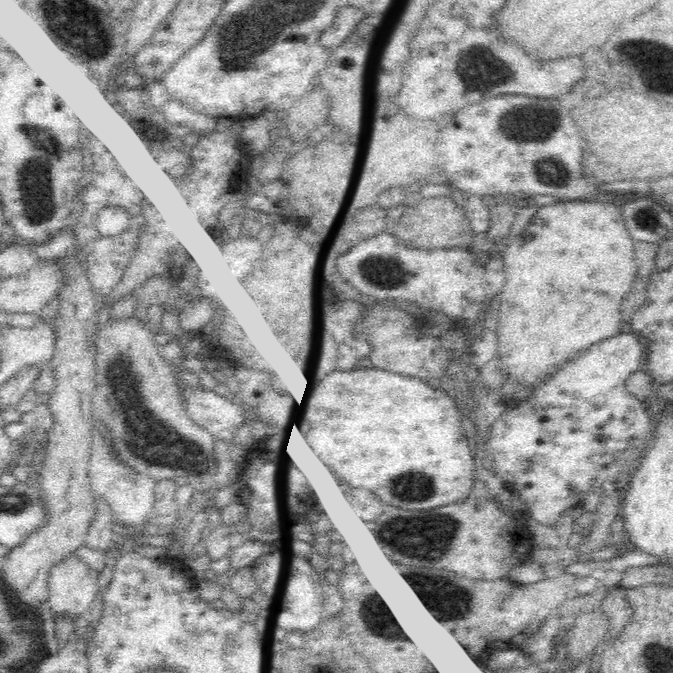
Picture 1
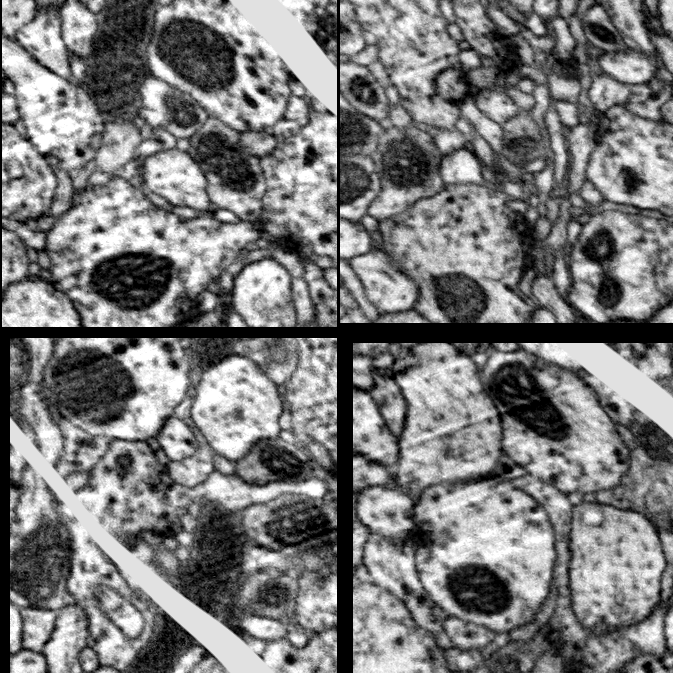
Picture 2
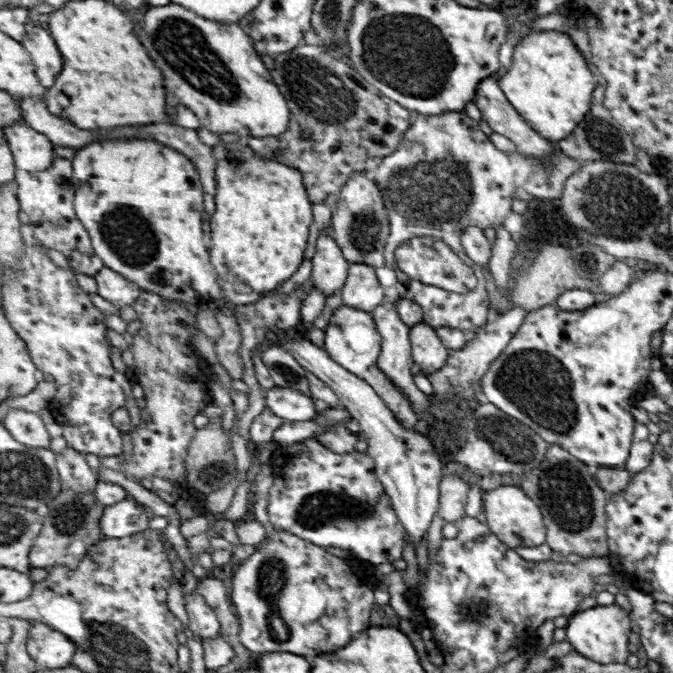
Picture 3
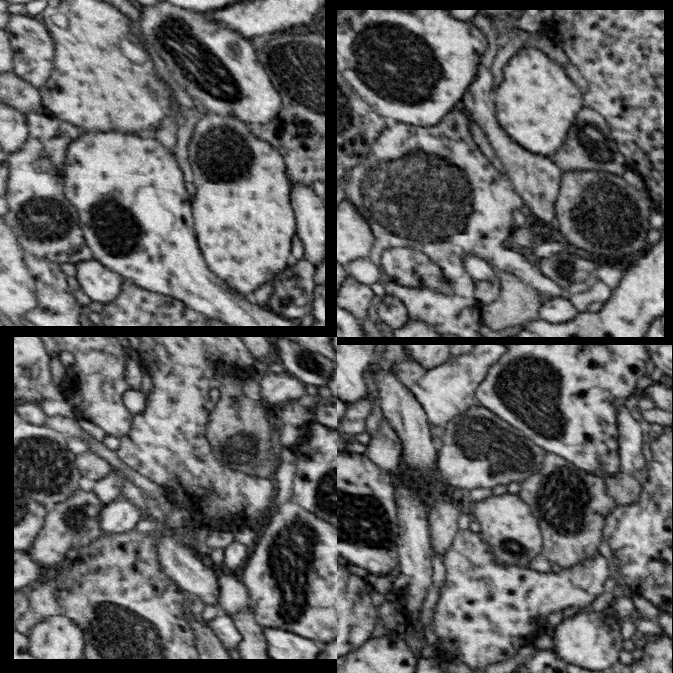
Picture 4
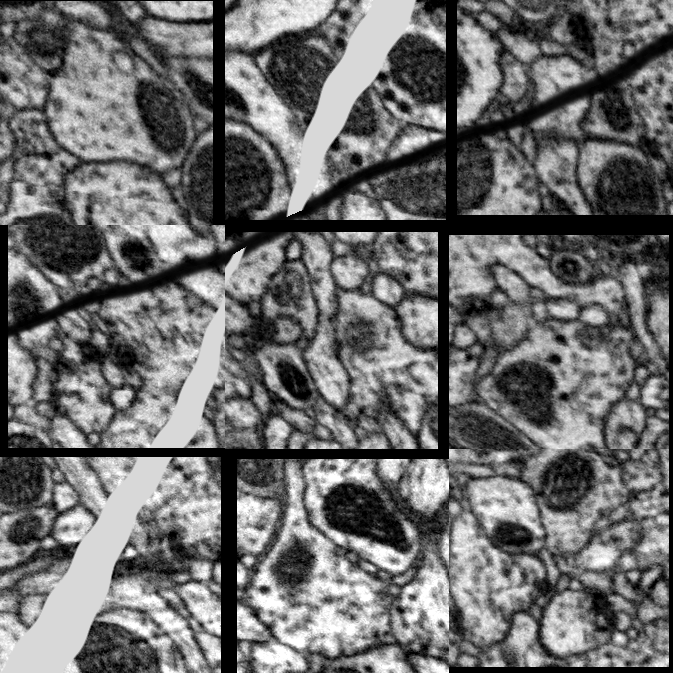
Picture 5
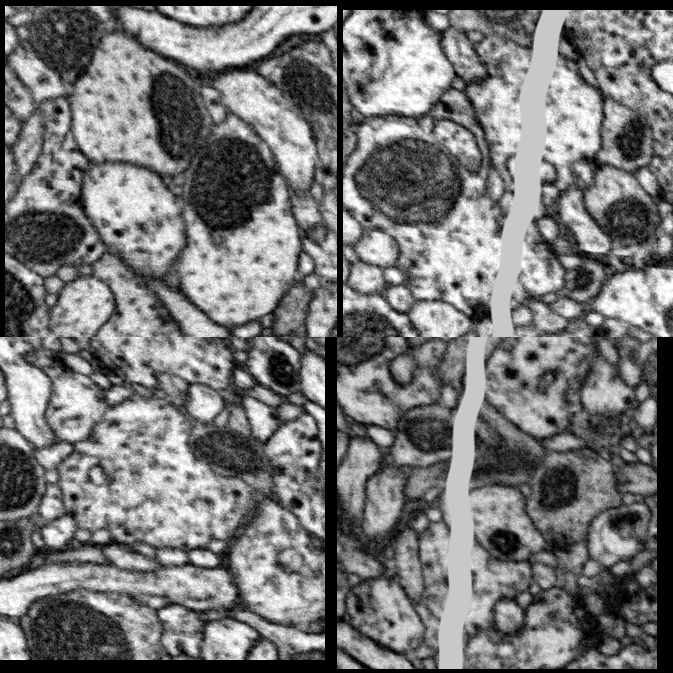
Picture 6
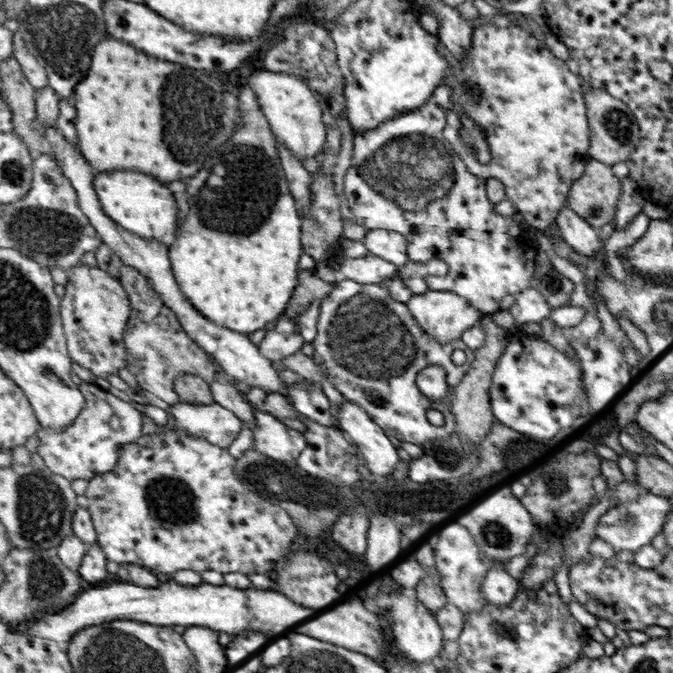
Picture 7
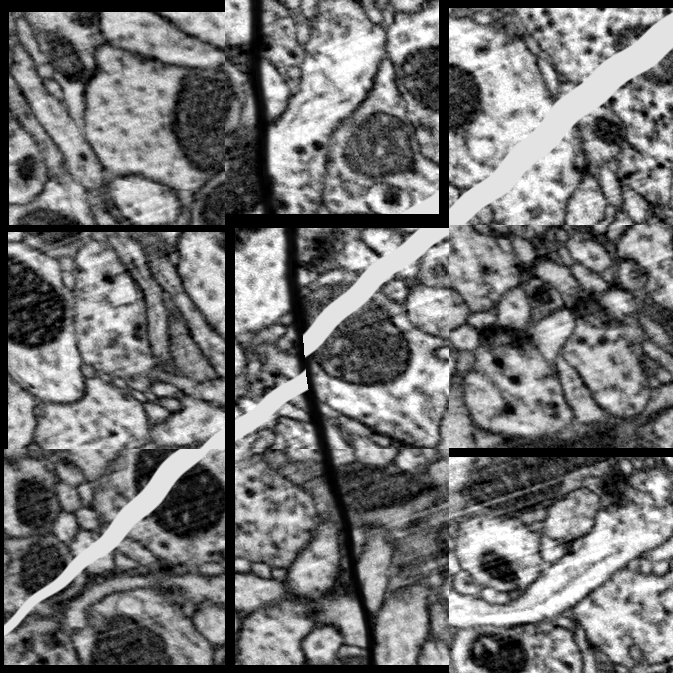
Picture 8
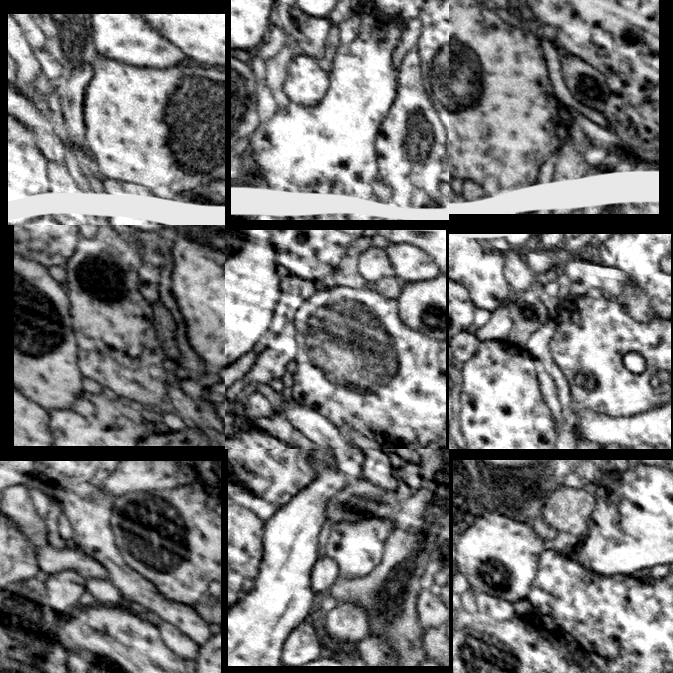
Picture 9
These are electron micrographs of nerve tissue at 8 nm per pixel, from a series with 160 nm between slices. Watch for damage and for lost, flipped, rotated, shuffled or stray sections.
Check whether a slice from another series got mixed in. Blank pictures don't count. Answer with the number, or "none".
1

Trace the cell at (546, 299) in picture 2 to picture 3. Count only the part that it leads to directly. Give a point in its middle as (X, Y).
(204, 622)

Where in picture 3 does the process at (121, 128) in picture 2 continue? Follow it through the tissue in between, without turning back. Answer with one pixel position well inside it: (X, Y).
(455, 491)

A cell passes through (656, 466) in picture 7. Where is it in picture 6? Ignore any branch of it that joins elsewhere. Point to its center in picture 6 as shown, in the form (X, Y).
(637, 478)

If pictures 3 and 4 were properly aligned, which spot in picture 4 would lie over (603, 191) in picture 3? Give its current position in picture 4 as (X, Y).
(593, 200)

